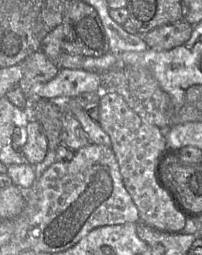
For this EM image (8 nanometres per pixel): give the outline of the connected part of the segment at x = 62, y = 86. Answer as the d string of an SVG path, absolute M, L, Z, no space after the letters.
M63 69L46 83L29 87L29 99L77 97L85 92L102 92L100 75L84 69Z

